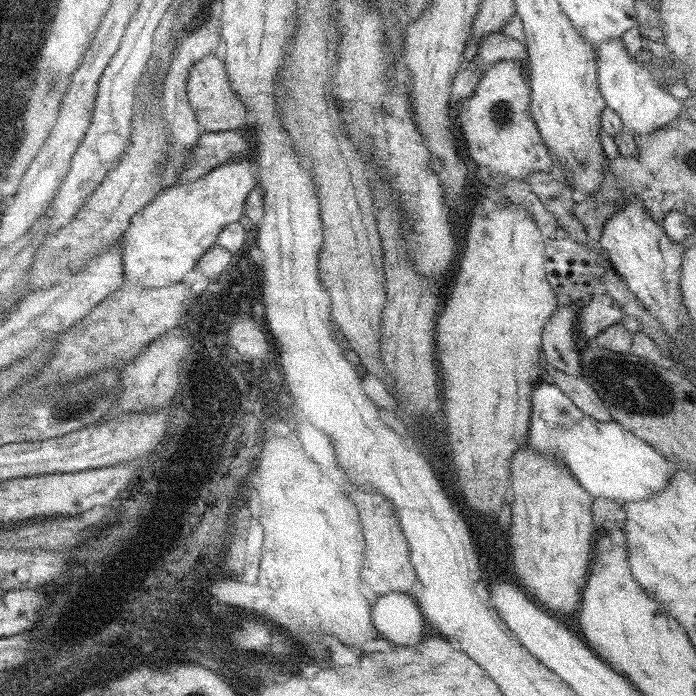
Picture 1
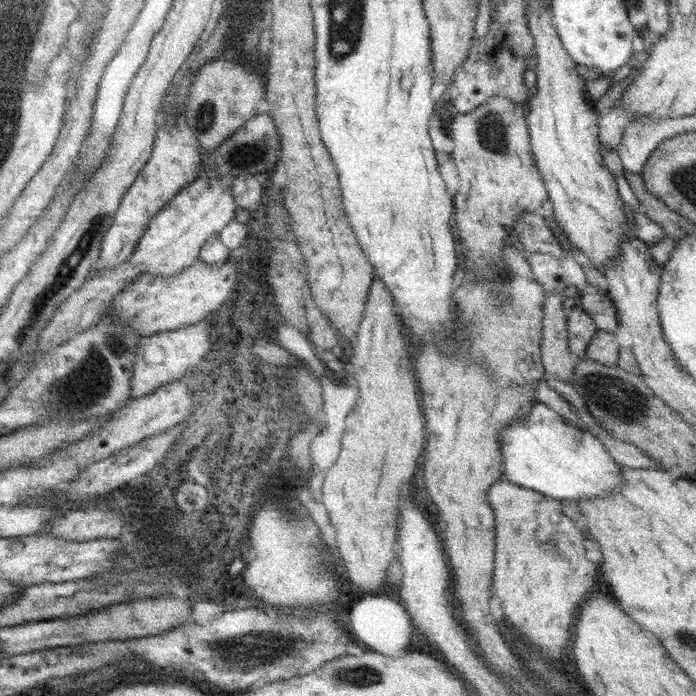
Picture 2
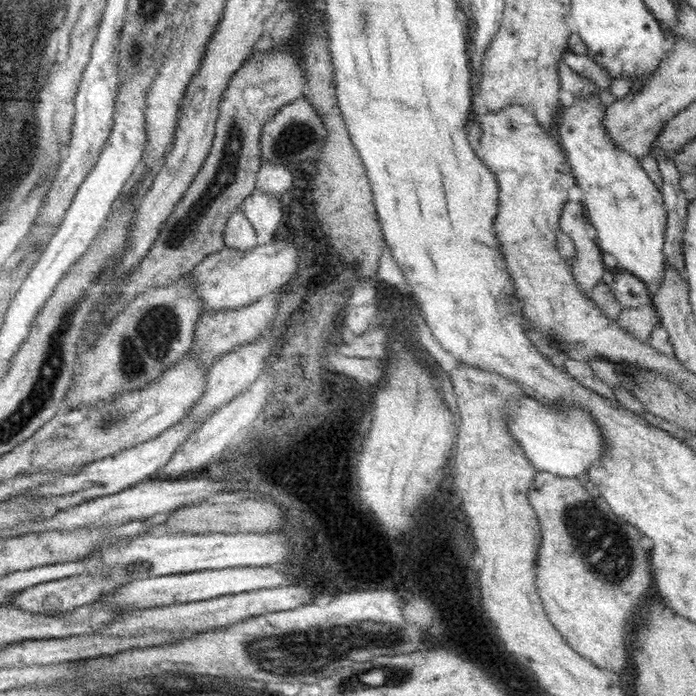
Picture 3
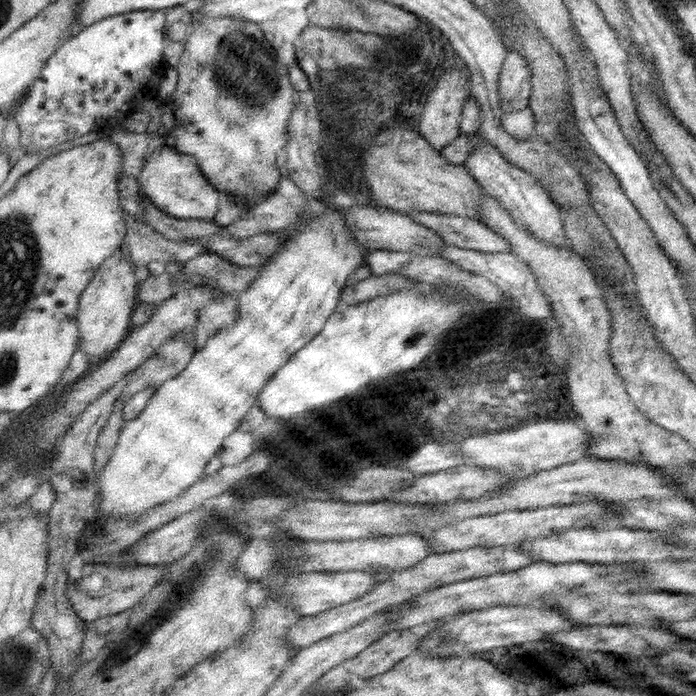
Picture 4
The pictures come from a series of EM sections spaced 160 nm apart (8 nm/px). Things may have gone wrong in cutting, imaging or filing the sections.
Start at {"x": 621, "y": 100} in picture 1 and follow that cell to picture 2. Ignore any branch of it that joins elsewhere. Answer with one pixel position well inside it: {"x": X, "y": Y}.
{"x": 642, "y": 136}

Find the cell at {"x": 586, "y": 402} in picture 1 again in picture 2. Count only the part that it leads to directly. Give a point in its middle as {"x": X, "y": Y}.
{"x": 625, "y": 455}

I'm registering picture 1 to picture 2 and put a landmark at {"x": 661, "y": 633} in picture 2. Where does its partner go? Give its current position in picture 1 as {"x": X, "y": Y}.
{"x": 679, "y": 619}

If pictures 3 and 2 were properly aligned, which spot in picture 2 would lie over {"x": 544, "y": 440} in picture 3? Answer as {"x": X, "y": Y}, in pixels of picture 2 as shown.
{"x": 509, "y": 454}

